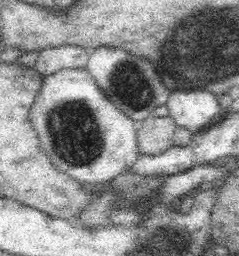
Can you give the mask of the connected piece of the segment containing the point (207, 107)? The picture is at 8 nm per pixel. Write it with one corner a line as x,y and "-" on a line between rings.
187,87
187,89
170,89
170,91
171,95
166,101
169,115
174,118
177,126
186,127
193,134
199,133
205,127
220,119
223,114
217,94
208,89

